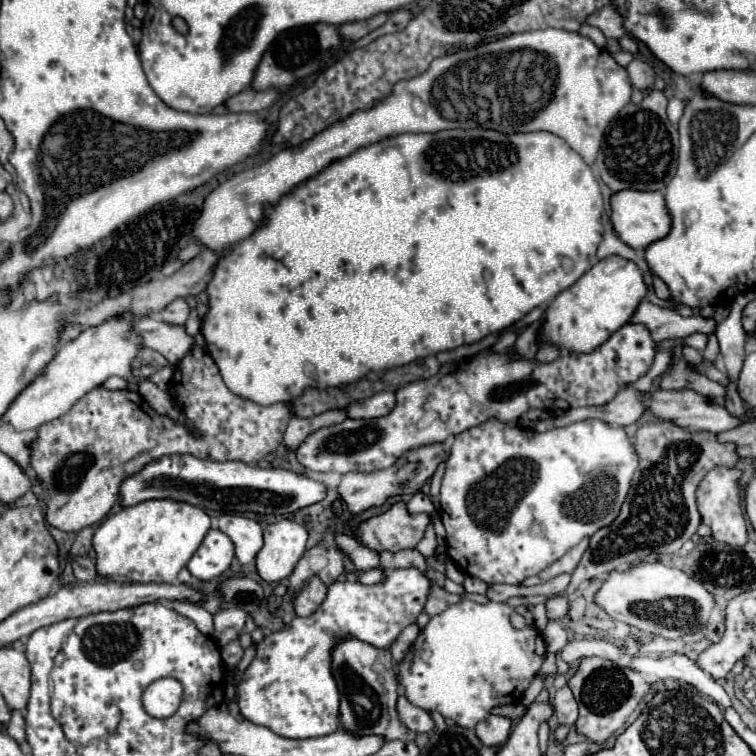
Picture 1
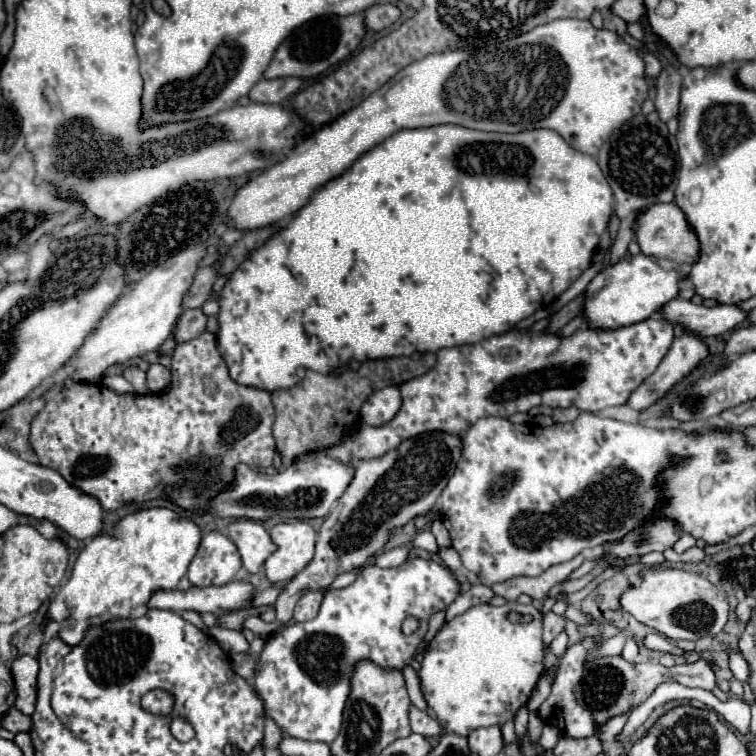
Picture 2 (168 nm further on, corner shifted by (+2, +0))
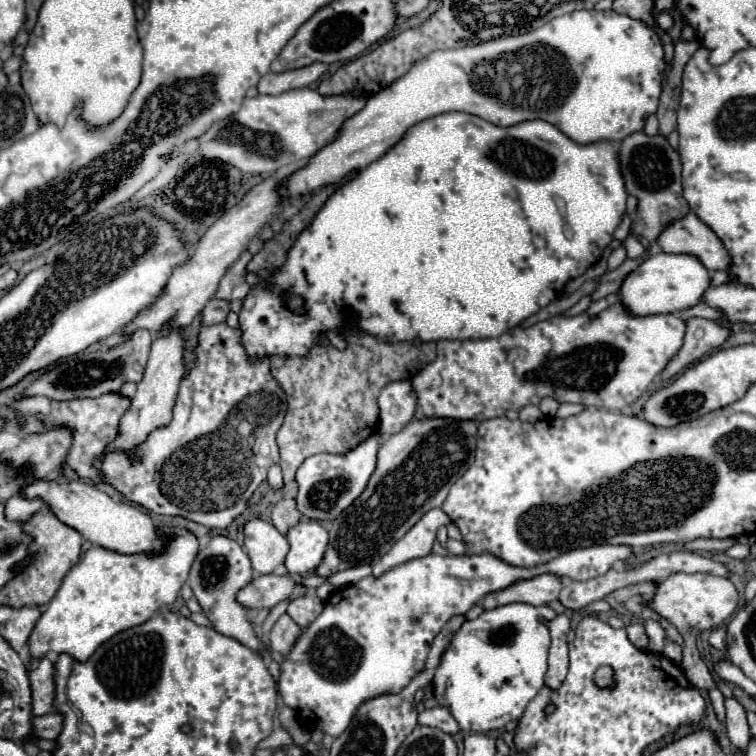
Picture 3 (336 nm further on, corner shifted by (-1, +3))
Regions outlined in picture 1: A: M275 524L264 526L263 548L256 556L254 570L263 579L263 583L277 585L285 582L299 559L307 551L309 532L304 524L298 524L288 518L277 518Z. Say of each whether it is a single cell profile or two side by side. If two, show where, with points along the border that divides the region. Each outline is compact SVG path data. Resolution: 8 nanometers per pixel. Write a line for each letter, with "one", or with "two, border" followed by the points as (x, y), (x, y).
A: one

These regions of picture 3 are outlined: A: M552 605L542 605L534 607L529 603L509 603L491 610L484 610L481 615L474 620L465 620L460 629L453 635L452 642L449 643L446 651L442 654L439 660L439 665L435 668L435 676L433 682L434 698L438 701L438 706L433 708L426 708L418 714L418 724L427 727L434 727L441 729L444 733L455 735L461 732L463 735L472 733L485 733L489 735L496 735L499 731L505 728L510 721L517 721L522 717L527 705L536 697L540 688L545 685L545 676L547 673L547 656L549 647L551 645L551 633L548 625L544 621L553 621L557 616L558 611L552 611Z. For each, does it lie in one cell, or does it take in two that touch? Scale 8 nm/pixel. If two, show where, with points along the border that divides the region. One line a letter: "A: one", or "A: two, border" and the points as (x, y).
A: two, border (439, 703), (449, 710), (461, 731)

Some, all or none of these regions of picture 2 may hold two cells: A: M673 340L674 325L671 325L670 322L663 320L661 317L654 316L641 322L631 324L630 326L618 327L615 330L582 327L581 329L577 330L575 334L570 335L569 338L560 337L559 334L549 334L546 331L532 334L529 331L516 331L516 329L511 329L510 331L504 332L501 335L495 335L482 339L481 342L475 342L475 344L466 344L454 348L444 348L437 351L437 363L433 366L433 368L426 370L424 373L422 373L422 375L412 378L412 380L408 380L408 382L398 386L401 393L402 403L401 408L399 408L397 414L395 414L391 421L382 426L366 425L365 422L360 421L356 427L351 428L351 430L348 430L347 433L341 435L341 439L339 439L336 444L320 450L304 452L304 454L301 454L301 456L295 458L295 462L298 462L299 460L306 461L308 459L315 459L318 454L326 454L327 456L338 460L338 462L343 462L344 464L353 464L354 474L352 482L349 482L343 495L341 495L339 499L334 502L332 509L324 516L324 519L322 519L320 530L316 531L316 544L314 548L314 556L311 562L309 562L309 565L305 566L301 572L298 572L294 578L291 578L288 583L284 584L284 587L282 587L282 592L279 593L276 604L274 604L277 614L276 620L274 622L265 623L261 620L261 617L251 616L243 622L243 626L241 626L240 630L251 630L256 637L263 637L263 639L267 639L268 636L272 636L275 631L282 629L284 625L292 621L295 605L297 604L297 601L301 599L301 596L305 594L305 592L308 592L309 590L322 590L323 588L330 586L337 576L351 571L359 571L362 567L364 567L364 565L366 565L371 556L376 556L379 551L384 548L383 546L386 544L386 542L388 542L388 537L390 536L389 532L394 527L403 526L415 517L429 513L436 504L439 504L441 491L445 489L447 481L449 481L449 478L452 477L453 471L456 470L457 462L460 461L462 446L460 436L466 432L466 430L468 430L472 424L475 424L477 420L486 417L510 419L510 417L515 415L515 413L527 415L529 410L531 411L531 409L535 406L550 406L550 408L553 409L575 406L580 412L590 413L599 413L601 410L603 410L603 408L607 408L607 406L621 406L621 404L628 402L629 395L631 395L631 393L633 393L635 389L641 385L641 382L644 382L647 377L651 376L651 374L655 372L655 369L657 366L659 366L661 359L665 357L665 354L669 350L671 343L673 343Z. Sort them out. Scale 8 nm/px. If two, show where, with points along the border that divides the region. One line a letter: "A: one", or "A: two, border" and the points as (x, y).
A: two, border (459, 437), (438, 430), (418, 433), (404, 439), (379, 457), (359, 459), (352, 463)

